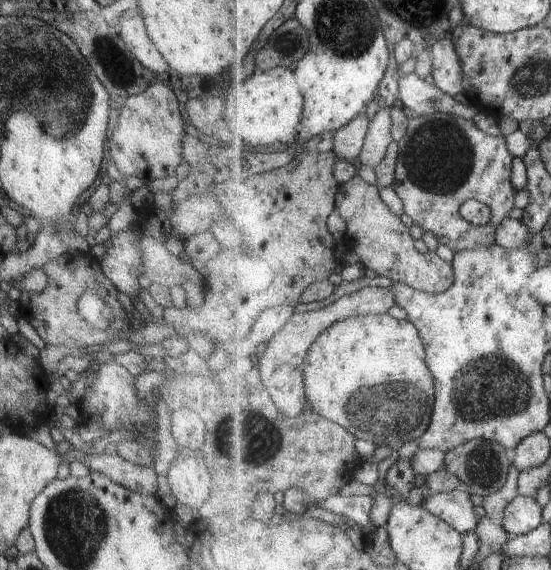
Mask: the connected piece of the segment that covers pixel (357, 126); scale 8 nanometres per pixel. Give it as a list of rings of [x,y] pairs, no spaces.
[[[365,109],[347,125],[333,133],[332,149],[337,157],[356,163],[364,148],[370,120]]]

